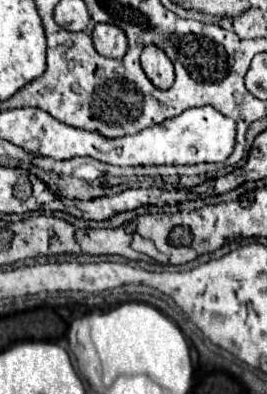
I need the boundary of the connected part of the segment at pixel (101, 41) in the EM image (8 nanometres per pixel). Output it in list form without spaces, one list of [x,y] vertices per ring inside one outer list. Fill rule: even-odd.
[[[97,23],[93,29],[93,45],[99,55],[121,59],[127,53],[127,37],[125,31],[117,25]]]

